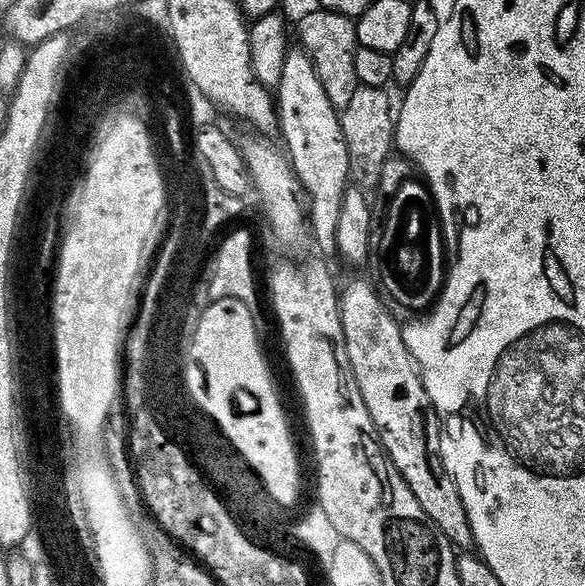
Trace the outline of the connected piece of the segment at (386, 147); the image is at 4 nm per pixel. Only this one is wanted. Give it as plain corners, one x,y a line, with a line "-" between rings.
361,84
354,90
350,103
345,108
339,109
342,138
346,142
350,180
353,185
363,190
370,190
379,180
382,180
384,163
394,152
394,104
388,101
388,94
385,89

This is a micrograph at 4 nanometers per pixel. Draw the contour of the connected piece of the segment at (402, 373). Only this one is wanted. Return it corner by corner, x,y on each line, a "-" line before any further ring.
348,280
345,284
343,281
338,292
346,354
350,358
362,402
366,402
366,410
370,410
380,444
402,474
406,486
410,486
410,494
418,498
434,526
438,526
457,549
471,549
474,541
466,506
462,506
462,494
458,494
458,486
440,457
440,417
426,394
424,379
412,352
402,338
401,321
392,315
385,297
369,280

